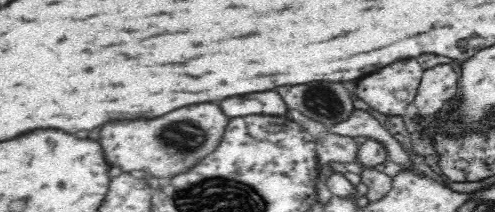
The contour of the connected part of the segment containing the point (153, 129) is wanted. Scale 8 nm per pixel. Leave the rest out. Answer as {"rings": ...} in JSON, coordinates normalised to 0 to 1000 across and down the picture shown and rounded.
{"rings":[[[436,486],[384,495],[303,571],[222,571],[202,608],[202,684],[222,778],[234,778],[255,816],[303,825],[339,863],[432,722],[457,580],[457,542],[444,533]]]}

